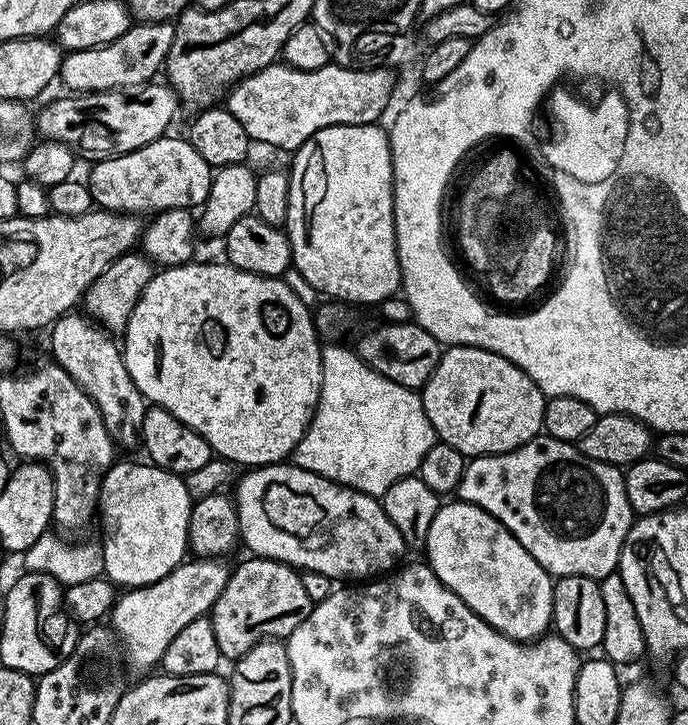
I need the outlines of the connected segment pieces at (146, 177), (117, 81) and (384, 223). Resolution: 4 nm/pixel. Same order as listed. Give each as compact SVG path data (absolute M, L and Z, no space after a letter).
M173 134L159 136L154 142L142 146L138 150L130 150L121 156L106 156L95 161L92 173L86 176L86 183L92 189L93 201L103 211L118 212L121 214L155 214L174 210L175 208L186 208L196 210L203 206L208 200L210 186L214 169L208 165L206 158L194 150L194 146L187 138L180 140Z
M167 20L136 22L122 38L114 38L101 48L78 50L67 53L60 62L59 83L64 83L69 93L105 92L111 88L133 88L135 84L146 84L156 71L165 67L170 46L174 46L175 23Z
M343 124L330 126L318 130L301 148L296 149L291 157L289 180L289 210L286 231L288 241L292 247L292 268L300 271L300 276L312 288L317 288L324 298L331 298L336 302L352 304L380 304L393 299L401 291L400 259L396 249L396 227L394 226L394 166L392 165L392 151L388 141L388 132L375 124Z

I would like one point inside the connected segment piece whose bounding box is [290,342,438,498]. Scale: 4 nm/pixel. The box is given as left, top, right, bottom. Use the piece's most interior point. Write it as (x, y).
(368, 431)

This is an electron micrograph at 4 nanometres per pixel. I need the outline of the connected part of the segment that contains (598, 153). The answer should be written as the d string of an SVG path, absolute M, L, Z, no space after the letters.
M558 86L549 93L547 108L556 126L554 140L544 148L547 162L561 175L574 177L576 181L602 182L618 168L619 156L625 145L626 112L616 96L608 96L600 106L592 108L589 101Z

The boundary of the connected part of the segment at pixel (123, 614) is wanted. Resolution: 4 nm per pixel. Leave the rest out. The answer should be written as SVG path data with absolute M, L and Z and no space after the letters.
M220 558L185 559L166 578L141 588L129 588L117 599L110 613L110 627L118 637L123 655L128 655L134 667L157 667L164 659L166 646L178 638L179 632L211 613L230 575L229 565L224 562Z

